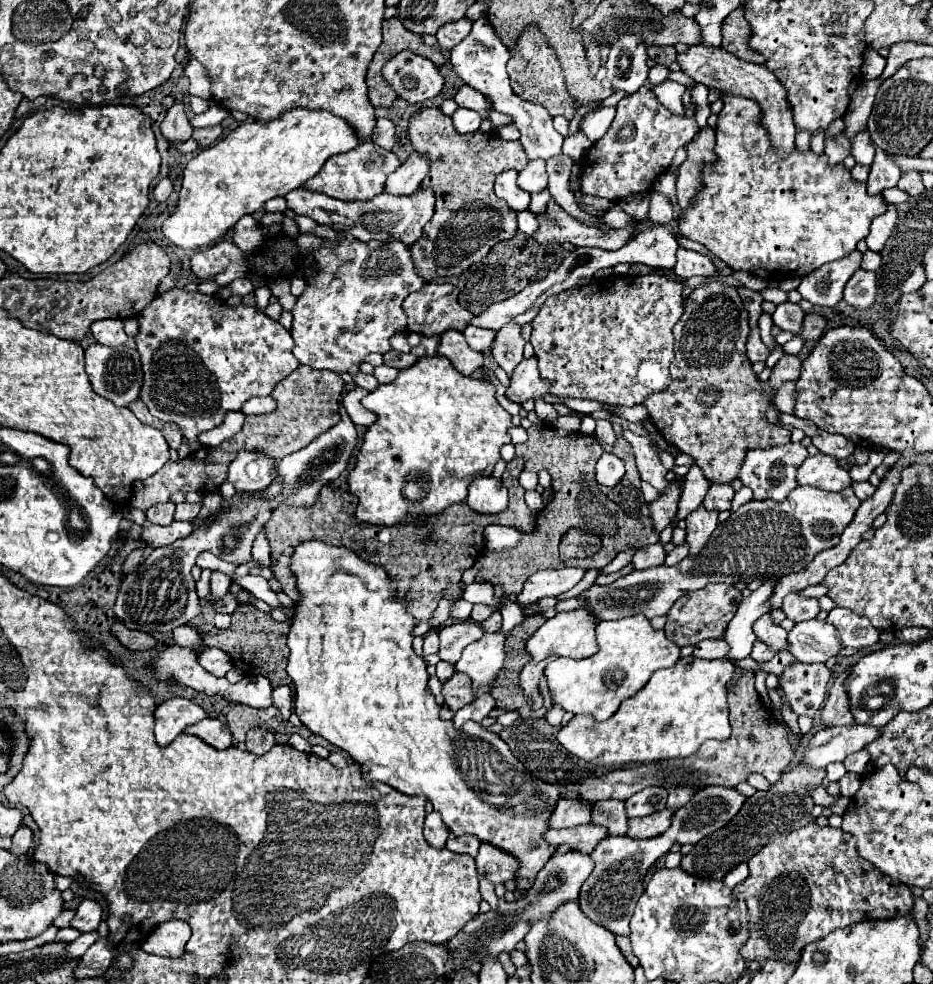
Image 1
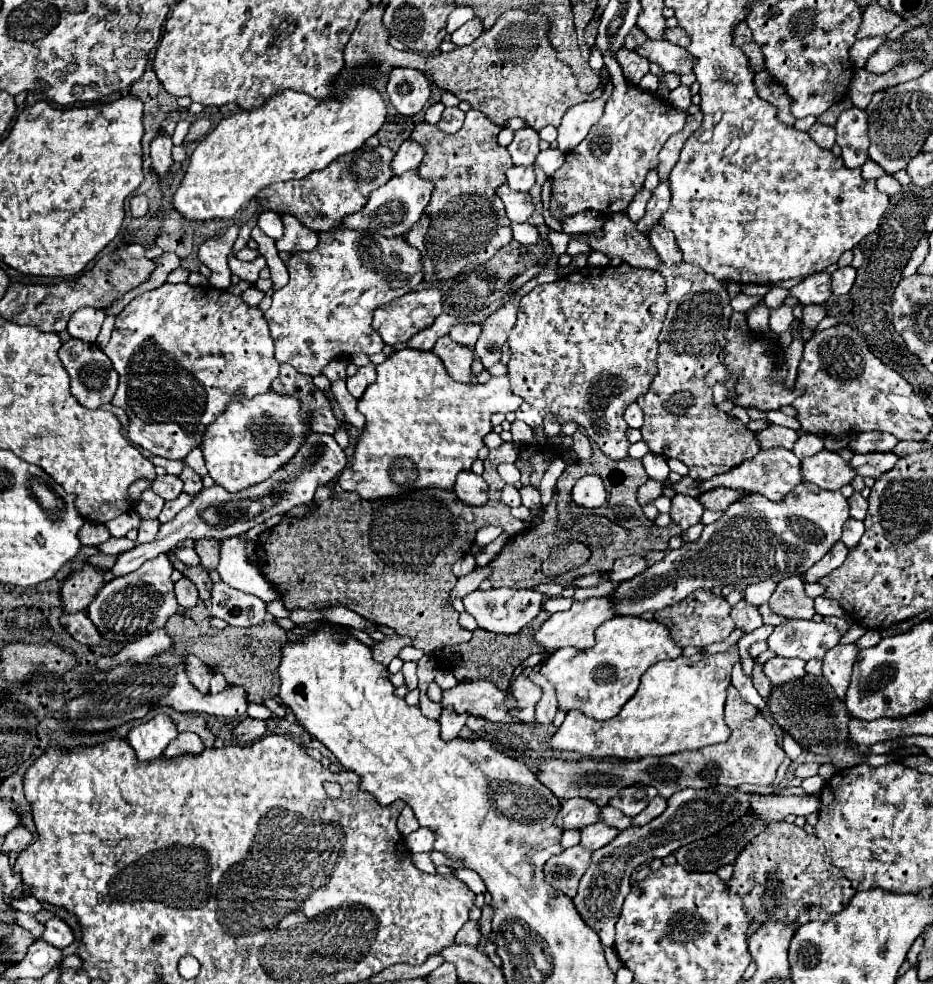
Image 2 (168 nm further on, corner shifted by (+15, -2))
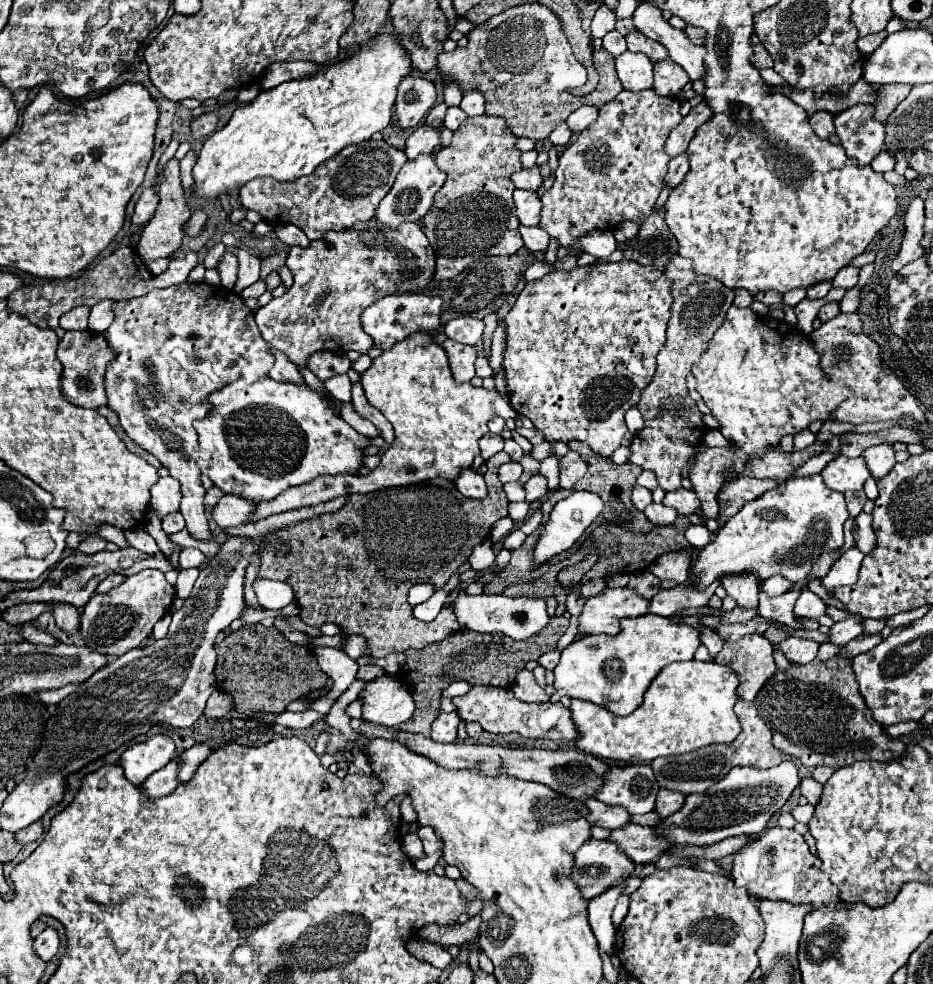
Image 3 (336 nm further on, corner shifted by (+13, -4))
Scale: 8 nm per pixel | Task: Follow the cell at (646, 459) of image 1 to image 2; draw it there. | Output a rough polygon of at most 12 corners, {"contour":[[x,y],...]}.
{"contour":[[656,271],[522,297],[512,391],[610,459],[658,373]]}

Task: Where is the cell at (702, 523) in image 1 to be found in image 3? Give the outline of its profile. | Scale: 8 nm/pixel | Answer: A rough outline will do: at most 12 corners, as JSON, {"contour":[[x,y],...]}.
{"contour":[[692,489],[666,493],[662,503],[684,517],[700,507]]}

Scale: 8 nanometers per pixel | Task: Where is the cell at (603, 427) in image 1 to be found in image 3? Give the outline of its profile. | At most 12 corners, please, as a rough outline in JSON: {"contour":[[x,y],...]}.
{"contour":[[576,451],[560,461],[560,487],[572,489],[586,475],[586,461]]}

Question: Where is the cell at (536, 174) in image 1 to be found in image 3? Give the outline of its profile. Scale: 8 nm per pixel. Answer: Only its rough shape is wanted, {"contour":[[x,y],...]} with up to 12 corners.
{"contour":[[538,167],[520,169],[512,175],[518,189],[538,191],[542,175]]}

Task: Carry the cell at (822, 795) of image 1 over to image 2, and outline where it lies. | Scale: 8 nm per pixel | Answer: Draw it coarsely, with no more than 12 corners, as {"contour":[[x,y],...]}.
{"contour":[[728,687],[726,743],[612,763],[544,759],[558,799],[604,807],[644,783],[682,789],[772,785],[774,725]]}

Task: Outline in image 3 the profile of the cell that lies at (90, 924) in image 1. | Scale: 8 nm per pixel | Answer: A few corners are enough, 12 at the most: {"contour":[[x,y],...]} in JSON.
{"contour":[[46,927],[34,939],[34,951],[50,961],[60,949],[56,929]]}

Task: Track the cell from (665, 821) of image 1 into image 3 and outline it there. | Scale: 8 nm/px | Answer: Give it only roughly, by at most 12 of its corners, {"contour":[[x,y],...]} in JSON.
{"contour":[[660,789],[656,799],[658,817],[668,817],[682,807],[686,797]]}

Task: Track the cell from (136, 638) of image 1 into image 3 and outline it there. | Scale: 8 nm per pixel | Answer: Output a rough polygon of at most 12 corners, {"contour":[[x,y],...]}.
{"contour":[[58,603],[52,613],[68,635],[80,631],[80,613],[74,605]]}

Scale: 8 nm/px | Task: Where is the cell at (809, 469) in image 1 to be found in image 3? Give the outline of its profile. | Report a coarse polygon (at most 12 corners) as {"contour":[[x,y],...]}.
{"contour":[[838,455],[822,469],[834,491],[856,491],[870,477],[862,457]]}

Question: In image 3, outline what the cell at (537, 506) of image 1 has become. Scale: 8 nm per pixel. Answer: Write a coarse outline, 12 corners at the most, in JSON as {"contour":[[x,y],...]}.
{"contour":[[518,481],[506,483],[508,501],[524,501],[524,487]]}

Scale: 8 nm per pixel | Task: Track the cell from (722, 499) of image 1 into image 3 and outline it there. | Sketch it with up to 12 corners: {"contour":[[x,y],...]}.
{"contour":[[736,477],[718,491],[724,517],[734,517],[744,503],[758,499],[778,483]]}

